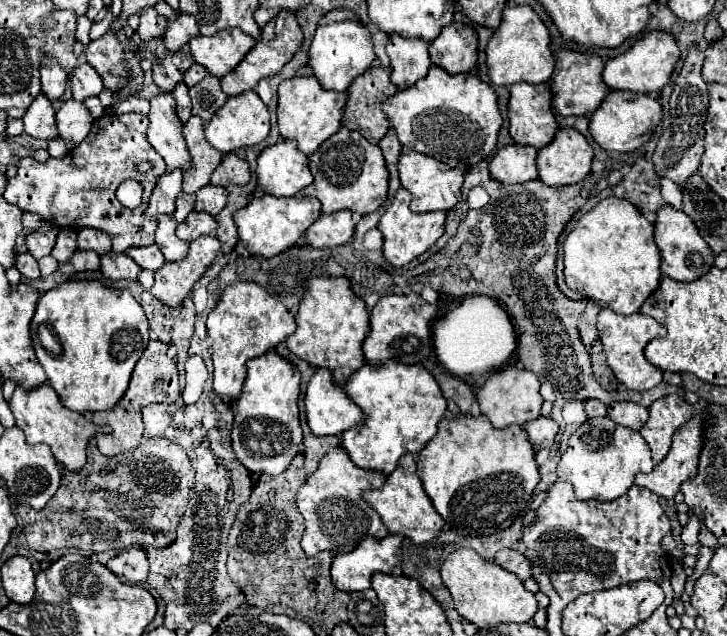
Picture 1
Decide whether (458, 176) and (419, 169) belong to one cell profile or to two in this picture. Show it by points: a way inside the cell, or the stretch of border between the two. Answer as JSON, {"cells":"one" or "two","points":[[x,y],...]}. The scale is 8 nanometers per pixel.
{"cells":"one","points":[[436,180]]}

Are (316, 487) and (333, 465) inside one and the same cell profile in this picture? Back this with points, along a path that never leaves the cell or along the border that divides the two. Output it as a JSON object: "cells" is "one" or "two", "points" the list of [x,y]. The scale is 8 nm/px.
{"cells":"one","points":[[326,476]]}

